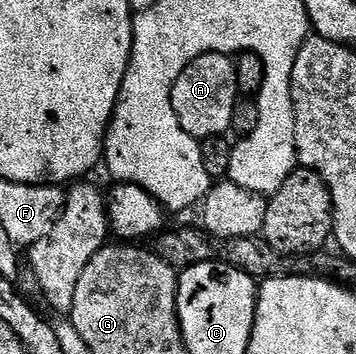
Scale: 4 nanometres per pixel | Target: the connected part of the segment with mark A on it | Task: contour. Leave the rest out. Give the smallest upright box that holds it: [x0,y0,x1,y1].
[172,52,237,141]

